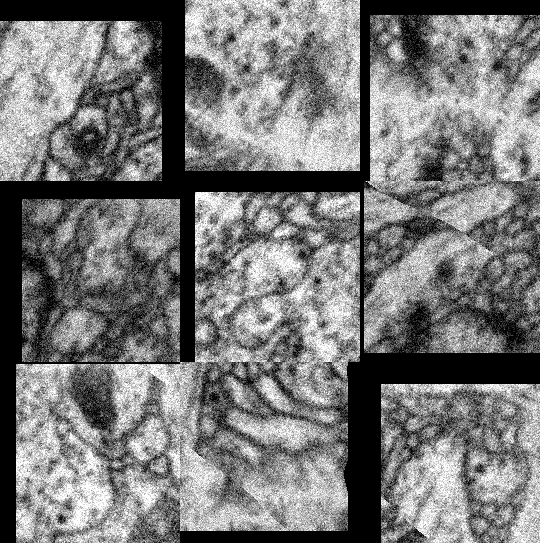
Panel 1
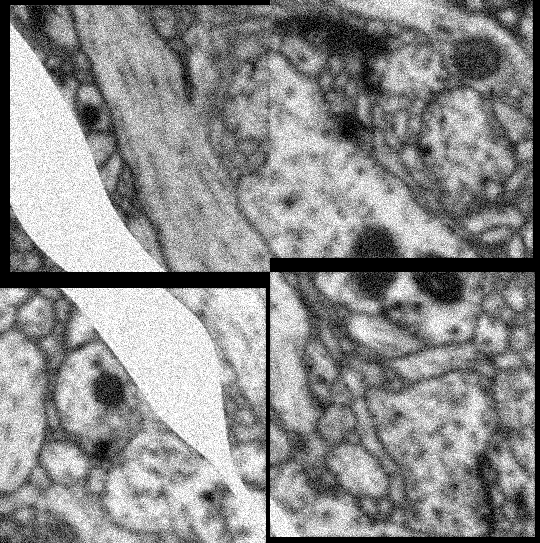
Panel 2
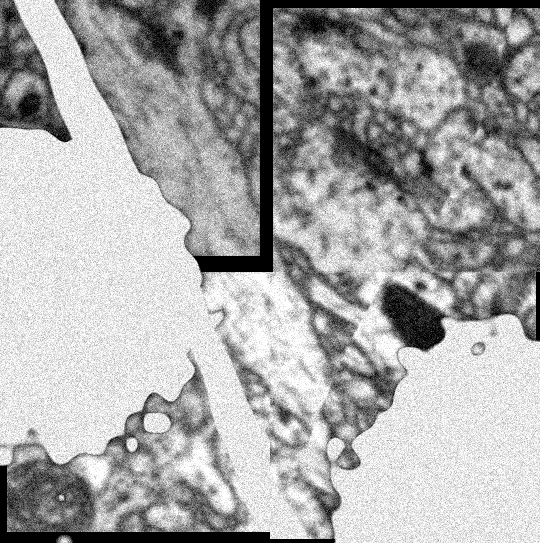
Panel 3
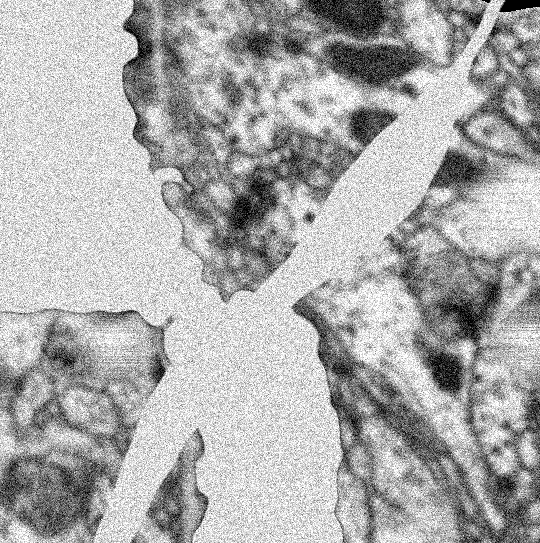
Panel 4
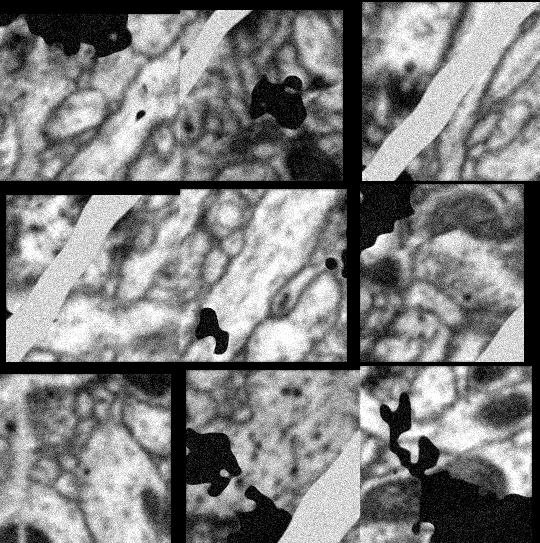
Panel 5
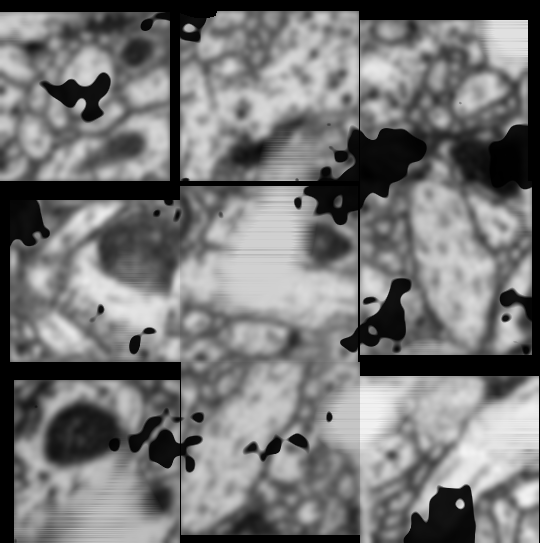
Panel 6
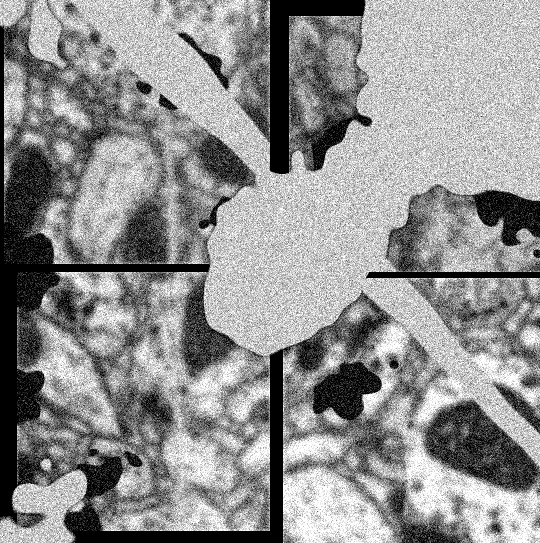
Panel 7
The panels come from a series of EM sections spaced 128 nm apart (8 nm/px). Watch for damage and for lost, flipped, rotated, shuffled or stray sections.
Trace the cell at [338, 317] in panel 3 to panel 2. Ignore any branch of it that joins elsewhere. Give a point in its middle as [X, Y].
[389, 341]

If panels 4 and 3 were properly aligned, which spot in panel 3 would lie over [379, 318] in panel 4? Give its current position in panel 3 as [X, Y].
[383, 267]

